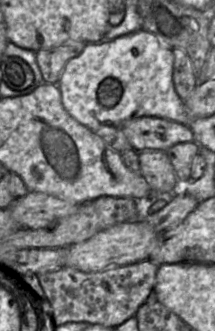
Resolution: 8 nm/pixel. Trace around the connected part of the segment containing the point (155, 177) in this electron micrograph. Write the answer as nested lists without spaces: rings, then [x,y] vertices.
[[[143,150],[138,153],[140,173],[146,179],[155,194],[173,195],[178,179],[173,165],[165,151]]]

